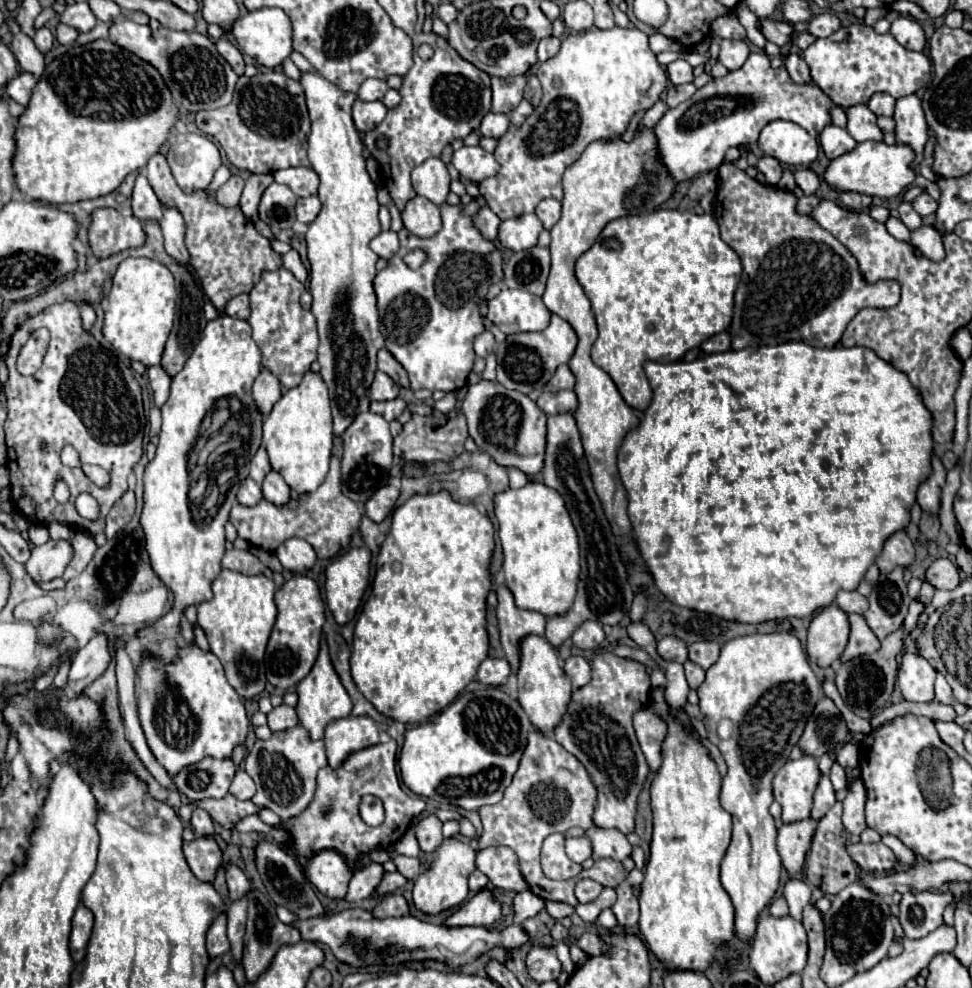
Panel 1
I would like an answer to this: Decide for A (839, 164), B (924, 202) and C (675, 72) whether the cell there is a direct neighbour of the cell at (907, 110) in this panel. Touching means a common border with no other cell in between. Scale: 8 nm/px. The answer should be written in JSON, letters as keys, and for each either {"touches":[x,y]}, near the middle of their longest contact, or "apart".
{"A":{"touches":[912,150]},"B":"apart","C":"apart"}

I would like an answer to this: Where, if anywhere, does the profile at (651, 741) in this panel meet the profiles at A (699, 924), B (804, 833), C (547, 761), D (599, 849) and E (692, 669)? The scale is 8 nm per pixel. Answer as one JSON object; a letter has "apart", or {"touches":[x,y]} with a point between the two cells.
{"A":{"touches":[663,736]},"B":"apart","C":"apart","D":"apart","E":"apart"}

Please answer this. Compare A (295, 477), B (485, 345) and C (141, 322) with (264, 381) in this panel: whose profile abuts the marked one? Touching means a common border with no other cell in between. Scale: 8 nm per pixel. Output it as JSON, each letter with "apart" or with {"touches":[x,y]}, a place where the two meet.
{"A":{"touches":[274,403]},"B":"apart","C":"apart"}

